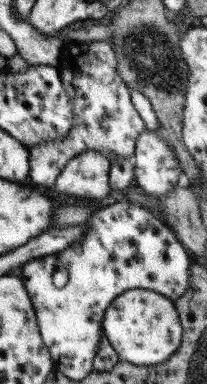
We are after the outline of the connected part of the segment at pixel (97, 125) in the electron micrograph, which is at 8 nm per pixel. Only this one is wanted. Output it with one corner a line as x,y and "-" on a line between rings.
107,40
64,43
57,69
61,86
71,103
72,127
62,141
44,142
27,148
28,176
33,184
51,188
65,163
85,150
98,151
108,161
132,158
135,141
143,132
144,122
133,108
128,87
116,68
112,44

